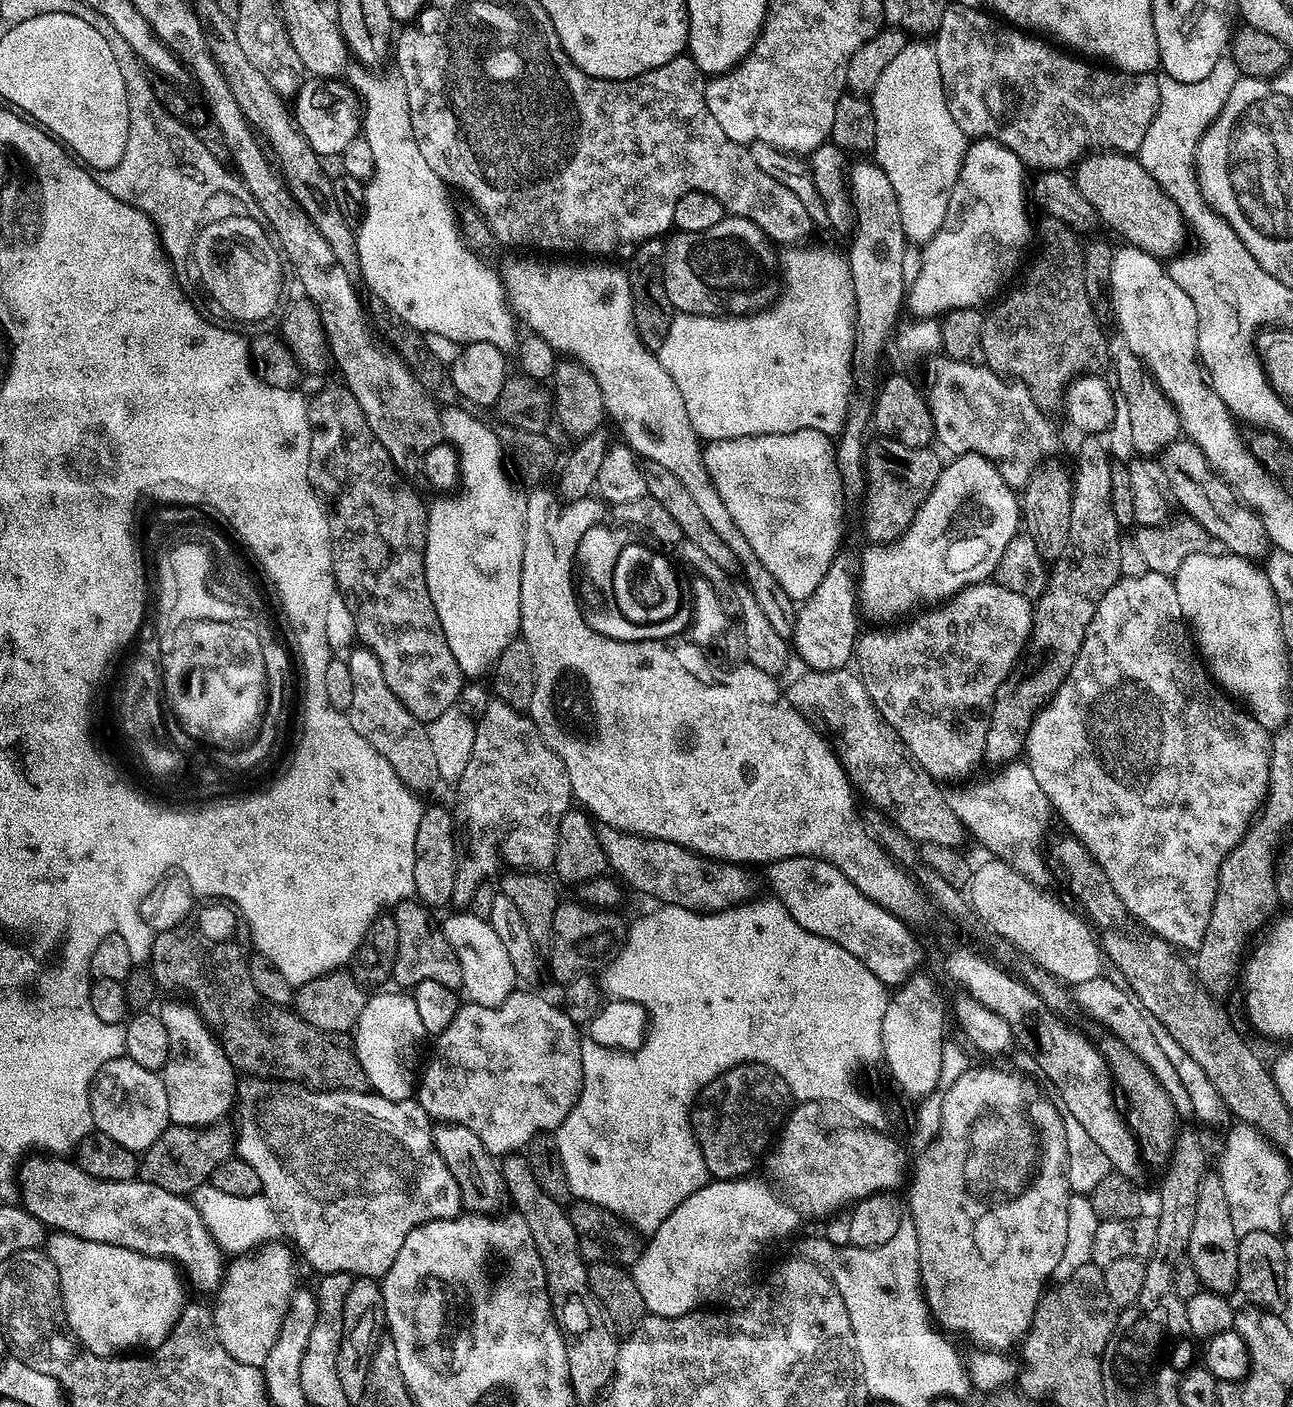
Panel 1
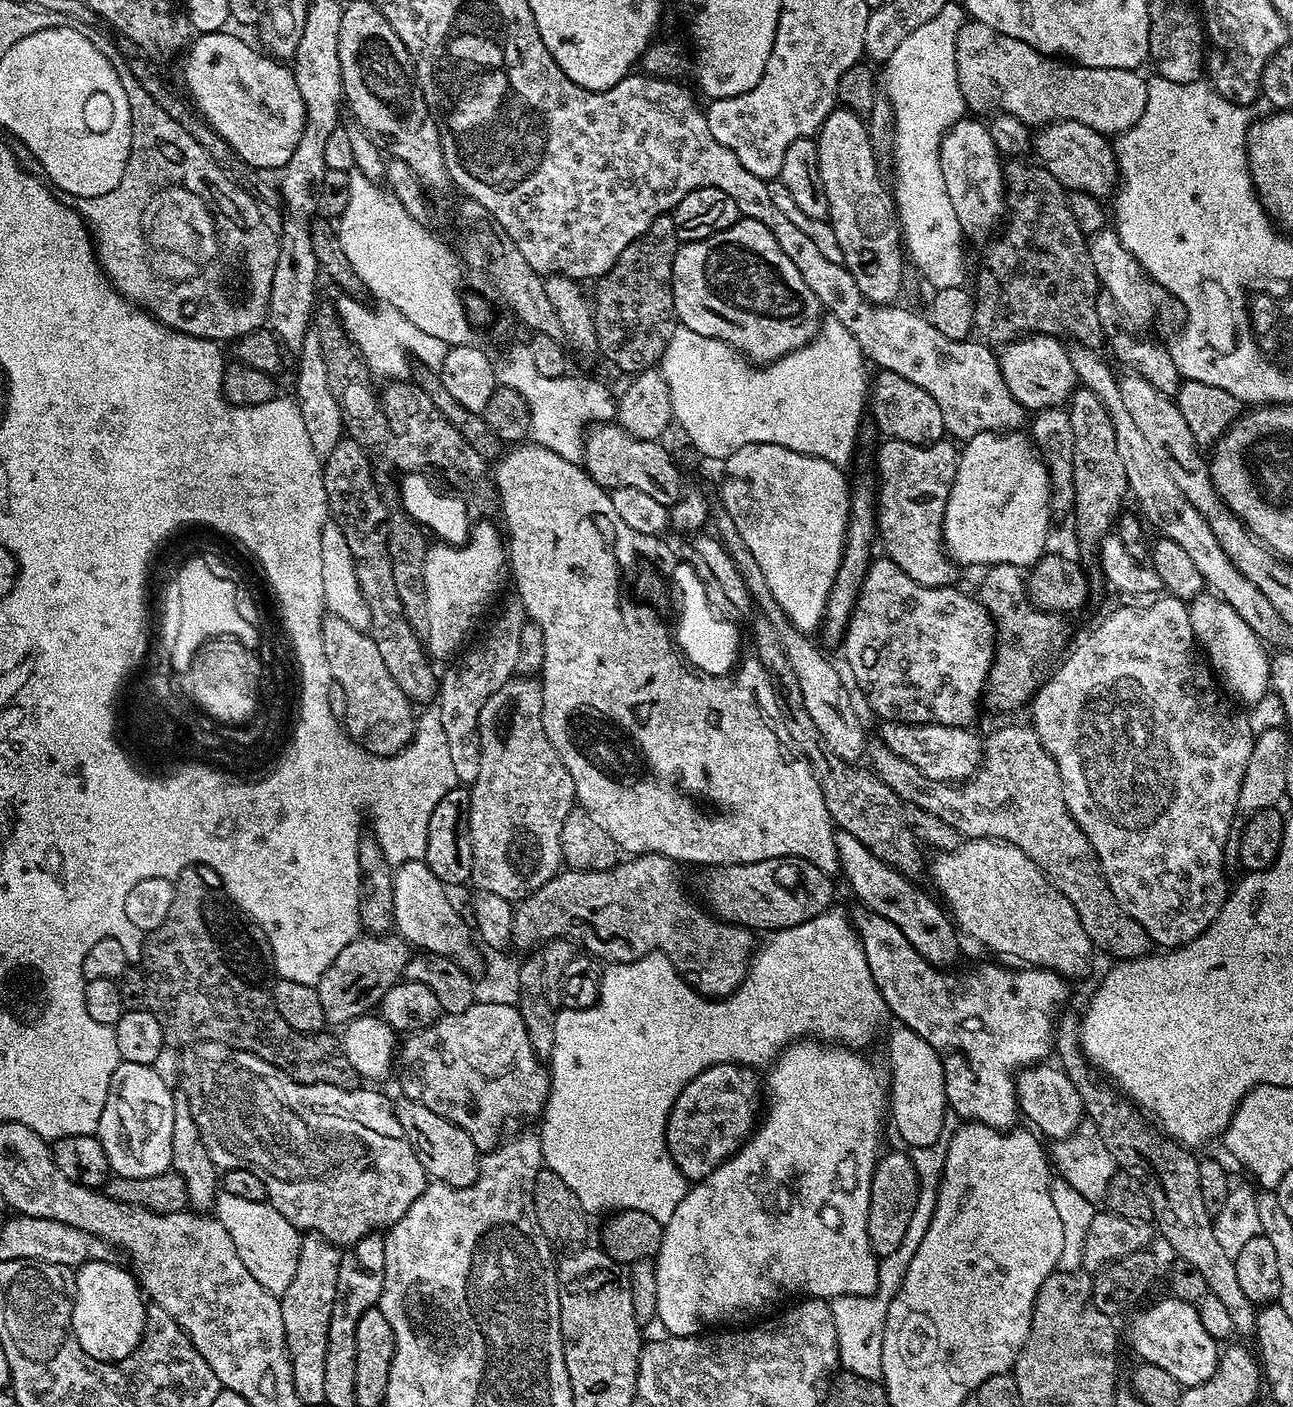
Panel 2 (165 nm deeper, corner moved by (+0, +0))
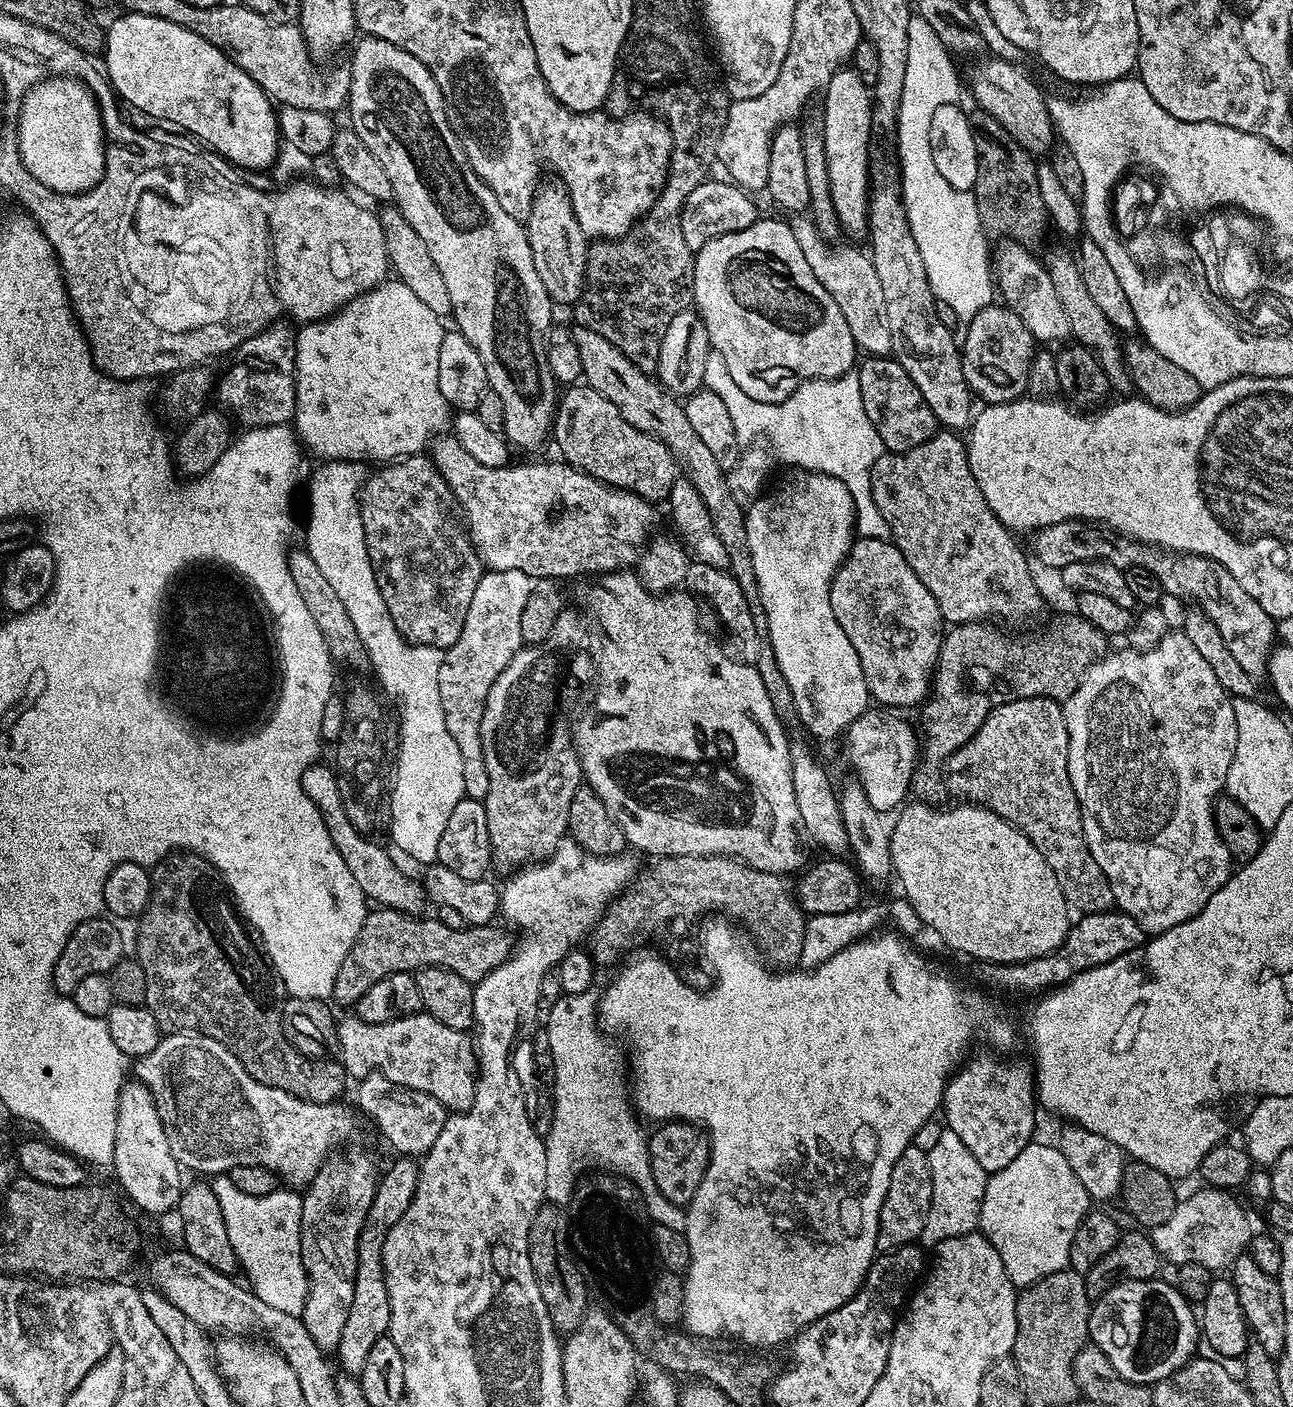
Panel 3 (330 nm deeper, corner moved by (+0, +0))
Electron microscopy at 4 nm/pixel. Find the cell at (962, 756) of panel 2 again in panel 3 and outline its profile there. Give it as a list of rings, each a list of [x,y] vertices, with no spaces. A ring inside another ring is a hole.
[[[869,708],[848,727],[844,735],[848,760],[856,771],[855,779],[862,790],[866,790],[870,806],[881,814],[888,814],[891,808],[899,809],[905,803],[910,778],[920,754],[921,741],[917,729],[898,716],[901,715],[882,708]]]

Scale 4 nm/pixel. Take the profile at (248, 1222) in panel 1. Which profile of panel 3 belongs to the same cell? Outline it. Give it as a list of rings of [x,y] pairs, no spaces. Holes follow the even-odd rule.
[[[227,1174],[211,1181],[218,1206],[226,1224],[226,1234],[234,1250],[239,1267],[248,1275],[247,1287],[266,1306],[283,1310],[286,1314],[303,1317],[304,1303],[308,1297],[308,1275],[300,1253],[300,1219],[302,1196],[296,1190],[277,1190],[265,1196],[242,1194]]]

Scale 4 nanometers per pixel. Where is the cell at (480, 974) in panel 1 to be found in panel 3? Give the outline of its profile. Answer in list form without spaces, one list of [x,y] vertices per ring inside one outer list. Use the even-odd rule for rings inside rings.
[[[317,762],[308,767],[300,779],[303,792],[311,798],[317,809],[323,816],[327,832],[331,841],[334,842],[335,849],[342,856],[344,863],[350,869],[357,882],[360,893],[376,901],[381,907],[396,908],[400,911],[414,912],[416,908],[424,902],[423,893],[420,891],[419,883],[404,876],[403,872],[390,860],[389,854],[378,844],[368,840],[363,833],[354,829],[350,823],[350,818],[346,815],[345,806],[342,804],[341,792],[338,790],[335,771],[328,765]]]

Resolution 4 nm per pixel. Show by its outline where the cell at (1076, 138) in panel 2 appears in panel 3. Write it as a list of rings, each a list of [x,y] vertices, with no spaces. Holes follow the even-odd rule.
[[[980,58],[975,63],[977,64],[973,66],[972,73],[966,76],[966,80],[967,83],[968,80],[972,83],[972,96],[980,103],[977,104],[979,111],[990,113],[1028,152],[1033,154],[1051,153],[1057,143],[1058,135],[1048,113],[1048,100],[1040,93],[1039,86],[1019,68],[1019,63],[999,58]]]

